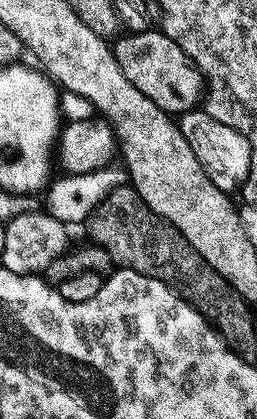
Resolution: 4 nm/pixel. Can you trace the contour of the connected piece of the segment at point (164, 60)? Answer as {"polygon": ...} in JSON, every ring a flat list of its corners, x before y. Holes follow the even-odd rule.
{"polygon":[[162,31,146,33,125,32,115,38,112,45,112,54,122,67,122,75,150,99,150,103,158,103,162,111,169,115,183,115,193,112,201,104,202,94,206,89,203,75,196,64],[124,36,124,37,123,37]]}

